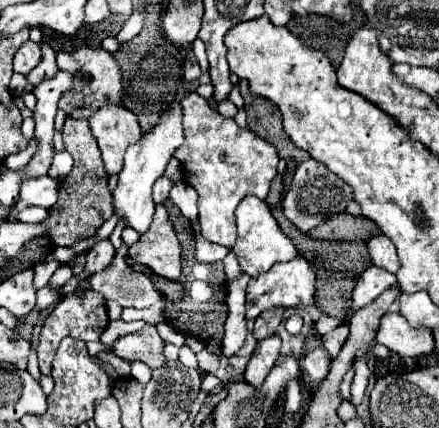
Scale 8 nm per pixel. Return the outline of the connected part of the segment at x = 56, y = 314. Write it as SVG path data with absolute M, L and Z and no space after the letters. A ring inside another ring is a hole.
M85 290L81 296L77 292L71 292L59 300L59 304L49 312L47 320L43 322L41 334L39 334L39 346L37 346L37 356L39 356L39 370L41 374L51 374L51 362L57 352L59 342L65 336L73 336L83 342L99 342L101 334L107 328L107 308L105 308L105 298L103 294L97 294L95 290Z

